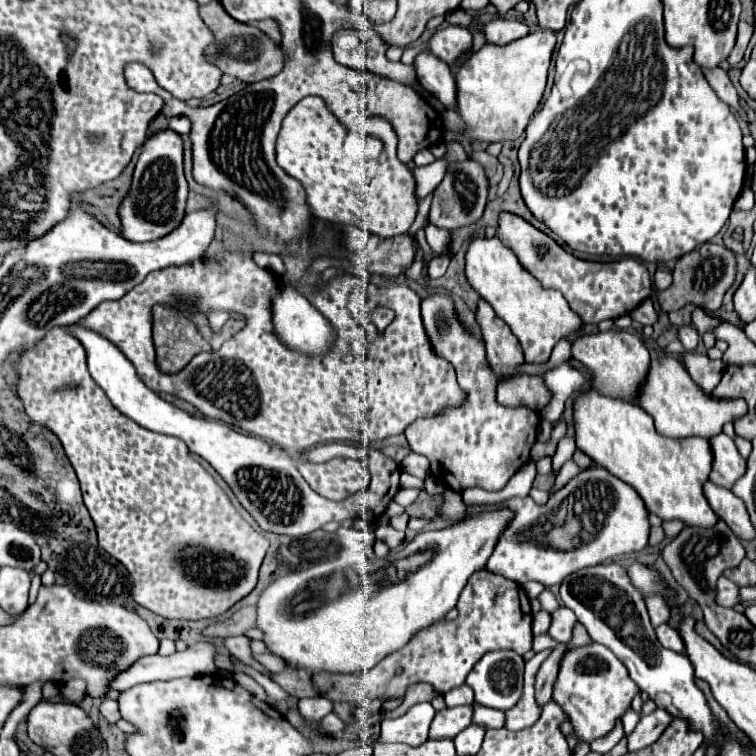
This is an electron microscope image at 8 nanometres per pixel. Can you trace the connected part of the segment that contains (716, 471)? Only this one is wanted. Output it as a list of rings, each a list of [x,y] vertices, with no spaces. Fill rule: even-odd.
[[[718,434],[710,442],[712,442],[712,452],[714,452],[710,480],[716,486],[730,490],[738,482],[738,478],[742,478],[746,474],[746,460],[740,456],[740,452],[736,450],[730,436]]]

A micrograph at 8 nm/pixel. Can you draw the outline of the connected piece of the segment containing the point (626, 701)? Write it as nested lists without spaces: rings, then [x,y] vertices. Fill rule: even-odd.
[[[592,644],[570,650],[560,664],[560,674],[552,696],[564,708],[574,726],[574,736],[568,738],[570,748],[574,748],[578,740],[592,742],[608,734],[614,728],[614,720],[620,718],[630,706],[636,692],[638,686],[632,682],[626,666],[606,646]]]

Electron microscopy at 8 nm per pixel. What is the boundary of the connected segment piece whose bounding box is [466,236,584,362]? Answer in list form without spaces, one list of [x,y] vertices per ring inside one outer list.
[[[476,238],[470,242],[468,252],[466,252],[466,276],[468,282],[472,284],[472,288],[484,298],[488,300],[488,304],[494,308],[494,312],[510,326],[512,334],[520,340],[522,348],[524,348],[524,358],[526,362],[546,362],[550,358],[552,348],[558,344],[558,340],[568,338],[572,334],[580,334],[582,330],[582,318],[570,308],[568,300],[556,292],[556,290],[544,290],[536,278],[532,278],[532,274],[528,274],[528,270],[524,270],[518,262],[518,258],[512,254],[512,250],[506,250],[506,246],[502,242],[498,242],[498,238]]]

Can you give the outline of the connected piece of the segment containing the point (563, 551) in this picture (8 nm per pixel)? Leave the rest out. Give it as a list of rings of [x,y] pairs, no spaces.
[[[600,466],[580,472],[562,490],[552,492],[544,506],[536,506],[530,496],[510,498],[504,504],[508,504],[516,516],[500,536],[486,568],[516,584],[528,580],[544,586],[560,584],[576,570],[608,562],[620,554],[638,552],[648,544],[650,524],[642,498],[632,486]]]

